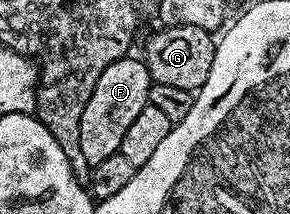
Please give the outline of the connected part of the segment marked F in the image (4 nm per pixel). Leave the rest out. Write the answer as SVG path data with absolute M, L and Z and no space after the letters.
M129 55L122 57L110 67L106 67L98 77L90 101L82 111L80 138L82 139L82 155L86 155L86 163L94 166L102 163L102 159L110 159L110 155L119 153L122 139L126 139L126 131L130 123L138 116L138 111L146 107L148 92L153 84L148 67L139 56Z

